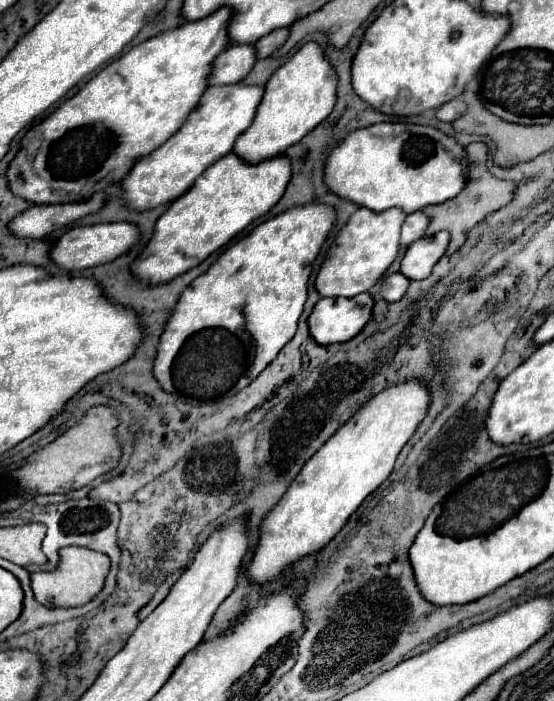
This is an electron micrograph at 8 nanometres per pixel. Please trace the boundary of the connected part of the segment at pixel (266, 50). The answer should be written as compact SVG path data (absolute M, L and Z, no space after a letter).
M282 29L282 31L272 31L270 35L262 37L258 43L254 43L254 49L256 49L256 57L258 59L266 59L268 55L272 55L274 49L278 49L288 37L288 29Z

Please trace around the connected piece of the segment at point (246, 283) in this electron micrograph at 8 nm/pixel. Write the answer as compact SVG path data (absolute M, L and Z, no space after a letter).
M308 203L306 207L292 207L290 211L284 211L282 215L276 215L274 219L268 219L264 223L260 223L256 229L252 229L246 237L242 237L238 243L230 245L210 267L208 271L204 271L200 277L196 277L180 295L178 303L174 305L170 317L168 317L168 323L166 323L166 329L160 337L160 343L158 343L158 349L156 349L156 359L154 359L154 367L152 367L152 373L156 377L156 381L160 383L160 387L166 391L166 393L172 393L172 395L178 395L184 403L192 403L192 405L204 405L204 403L214 403L214 401L220 401L224 397L230 397L230 395L236 395L238 391L242 391L246 385L250 385L258 375L260 371L272 363L276 359L276 355L280 353L280 349L294 337L296 333L296 323L298 323L298 317L302 315L302 309L304 309L304 303L306 303L306 297L308 297L308 291L306 291L306 285L308 285L308 277L312 273L312 261L316 259L316 255L320 253L320 247L326 239L326 235L330 233L334 225L334 209L328 207L328 205L320 205L320 203Z

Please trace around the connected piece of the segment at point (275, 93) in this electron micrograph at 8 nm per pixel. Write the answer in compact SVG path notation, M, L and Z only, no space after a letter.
M316 43L300 47L288 63L272 73L264 87L262 101L256 109L252 125L236 139L234 153L246 163L262 163L284 155L306 133L310 133L322 119L326 119L336 103L336 73L330 67L324 51Z

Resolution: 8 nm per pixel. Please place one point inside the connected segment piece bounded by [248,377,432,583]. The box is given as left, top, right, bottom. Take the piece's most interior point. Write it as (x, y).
(361, 454)

